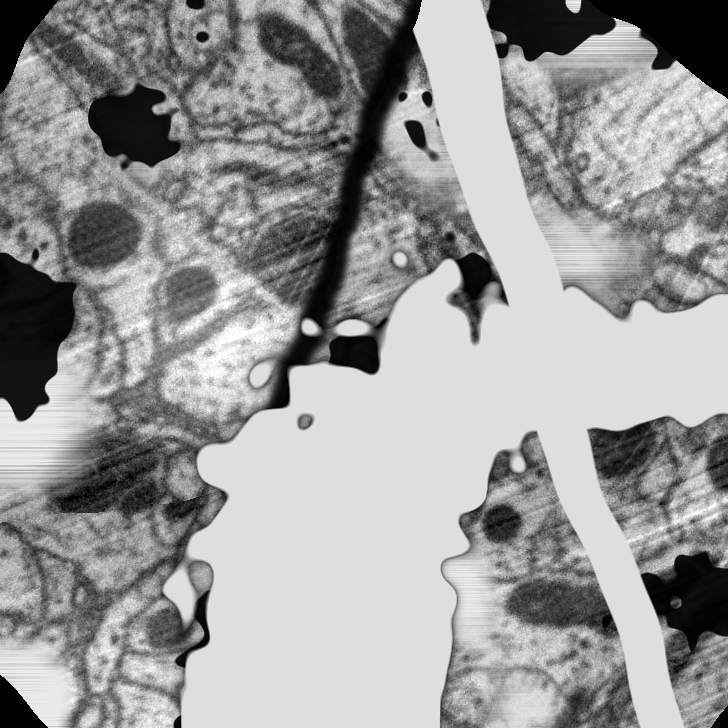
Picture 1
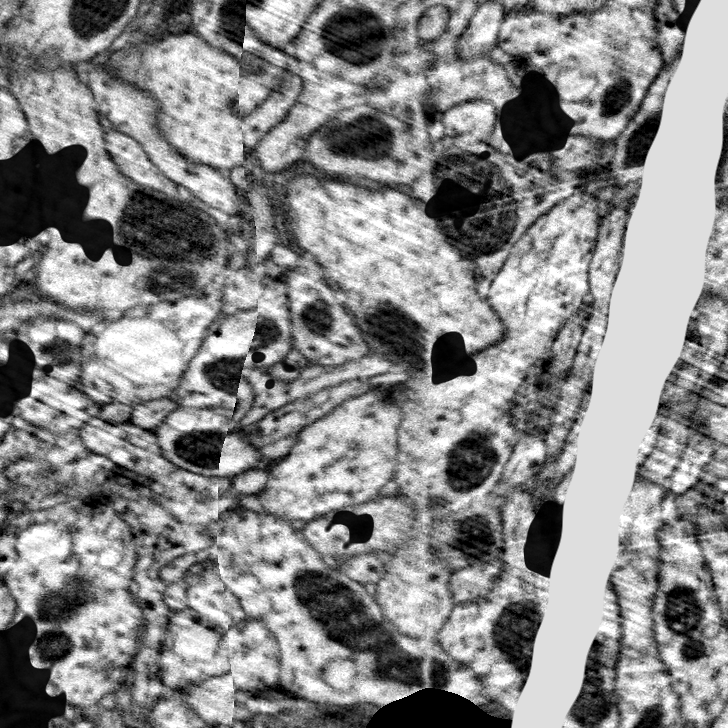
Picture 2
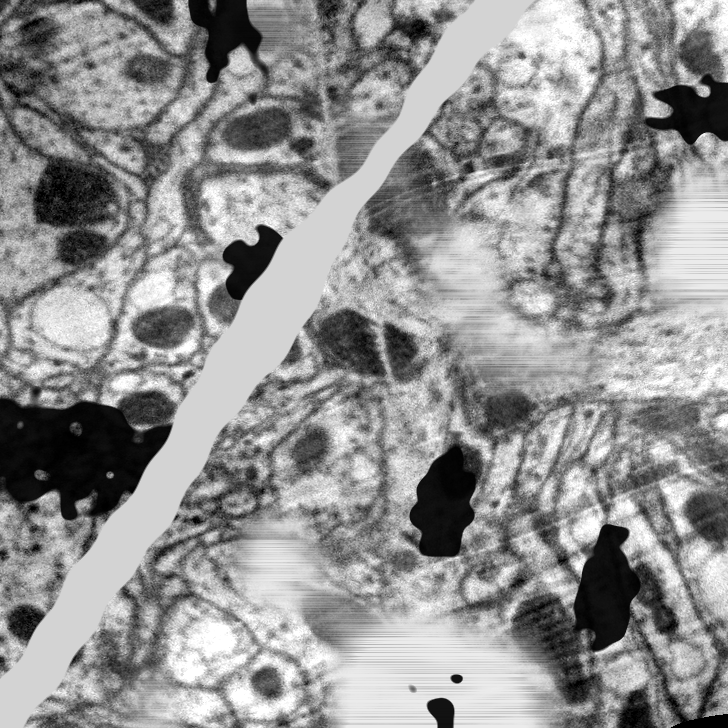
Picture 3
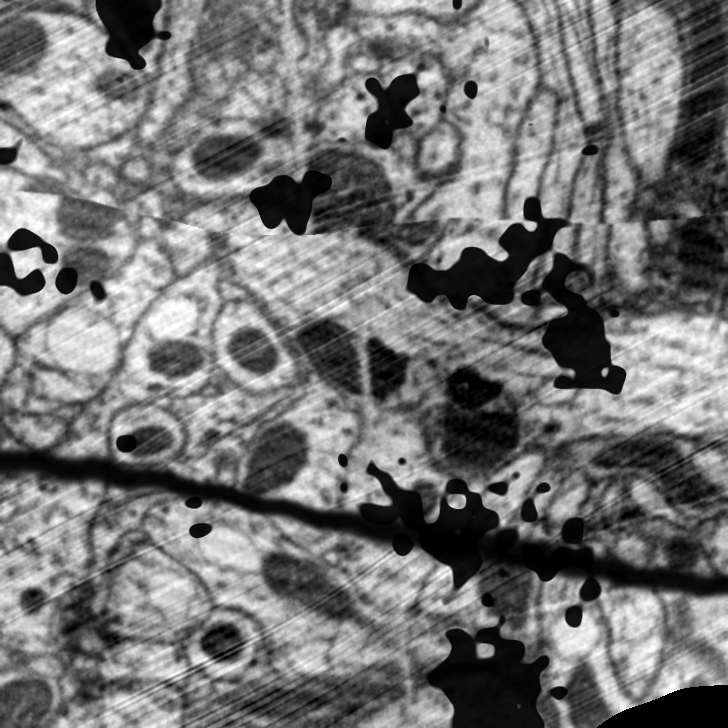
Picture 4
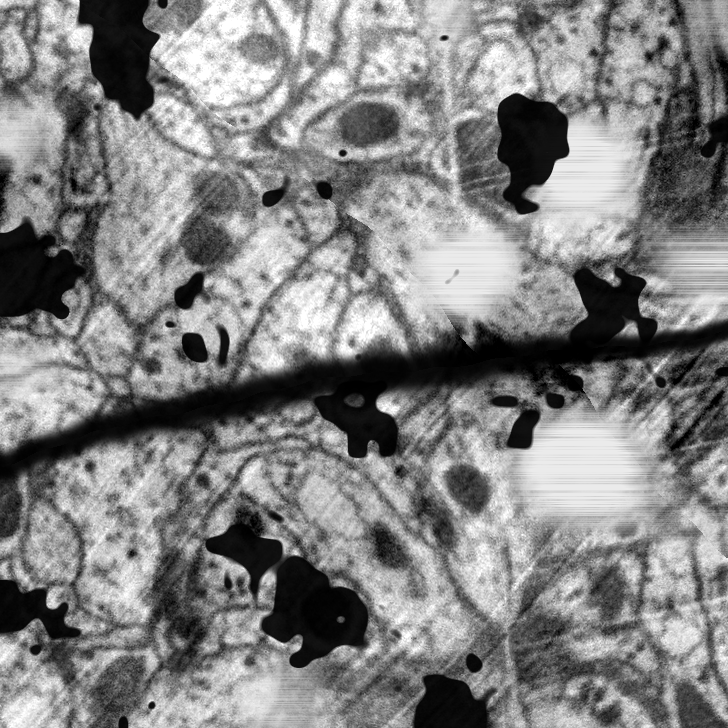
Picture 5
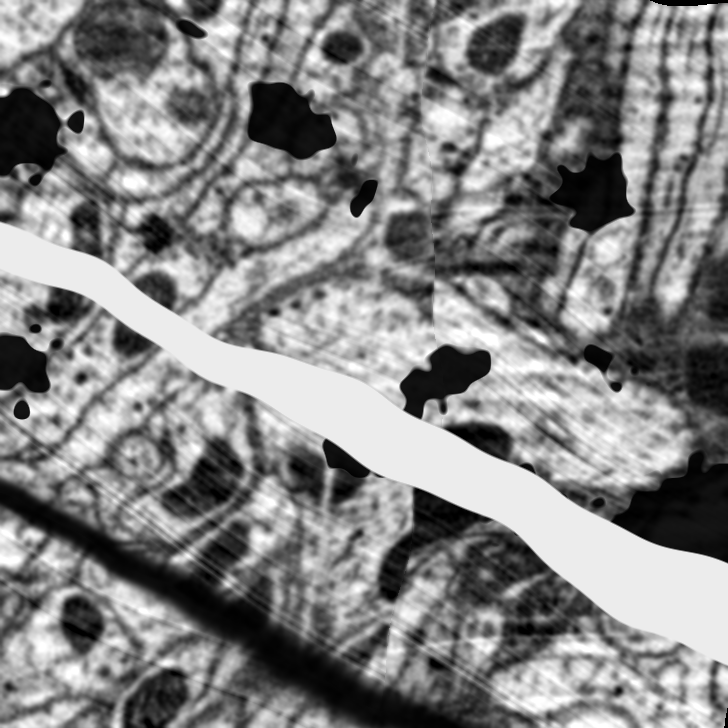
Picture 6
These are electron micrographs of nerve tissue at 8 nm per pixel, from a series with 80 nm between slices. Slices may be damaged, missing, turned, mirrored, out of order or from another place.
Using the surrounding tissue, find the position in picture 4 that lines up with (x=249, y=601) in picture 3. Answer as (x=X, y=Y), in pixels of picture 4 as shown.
(x=211, y=559)

